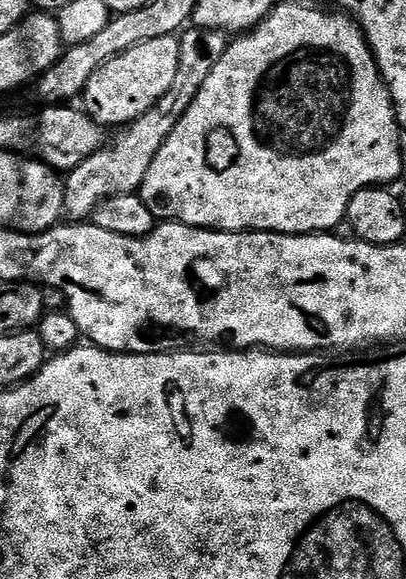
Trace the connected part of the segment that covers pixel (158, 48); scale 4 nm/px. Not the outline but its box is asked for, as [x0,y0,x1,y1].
[83,35,181,129]

